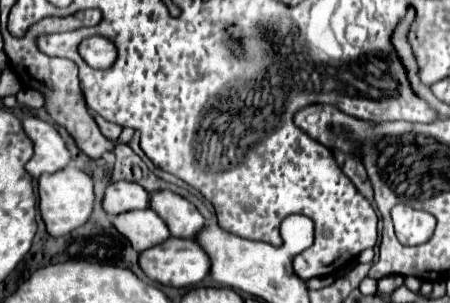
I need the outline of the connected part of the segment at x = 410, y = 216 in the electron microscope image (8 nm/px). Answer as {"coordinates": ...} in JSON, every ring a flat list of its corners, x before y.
{"coordinates":[[400,205,392,211,396,237,402,245,418,245,426,243,434,231,434,217,424,211,416,211,412,207]]}

